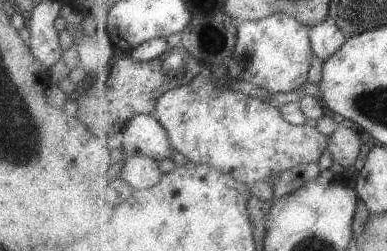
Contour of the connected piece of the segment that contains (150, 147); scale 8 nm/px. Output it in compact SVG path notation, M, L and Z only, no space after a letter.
M151 114L135 115L122 130L116 143L119 157L143 155L157 160L168 159L174 152L166 130Z

